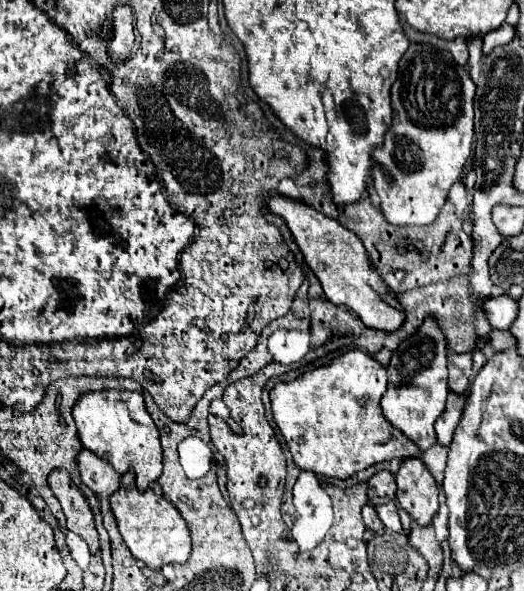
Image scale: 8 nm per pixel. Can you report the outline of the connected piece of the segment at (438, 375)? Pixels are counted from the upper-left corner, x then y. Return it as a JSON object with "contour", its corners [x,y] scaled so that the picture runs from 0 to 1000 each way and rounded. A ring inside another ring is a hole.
{"contour":[[[811,540],[796,563],[765,580],[765,587],[758,587],[739,621],[739,641],[742,651],[727,672],[731,706],[773,739],[781,739],[803,760],[803,766],[811,766],[823,753],[834,750],[826,719],[845,699],[857,665],[849,570],[826,540]]]}

